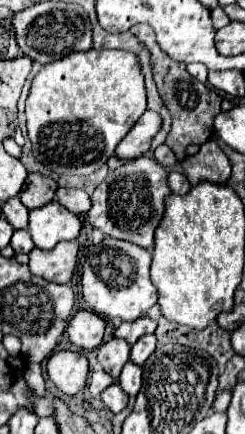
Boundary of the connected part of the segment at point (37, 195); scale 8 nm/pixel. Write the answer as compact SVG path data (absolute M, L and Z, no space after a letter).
M30 173L24 189L20 191L20 199L28 209L44 207L46 203L50 203L54 199L56 189L58 189L58 185L54 179L40 175L40 173Z

